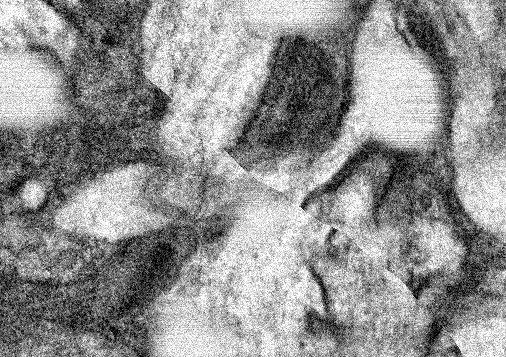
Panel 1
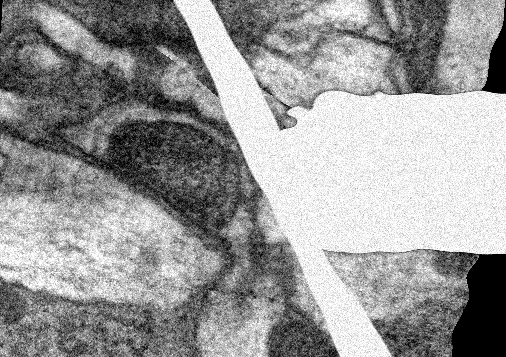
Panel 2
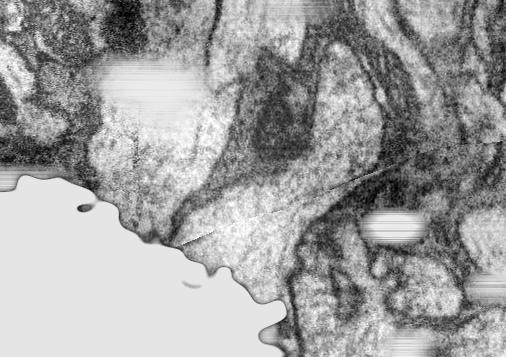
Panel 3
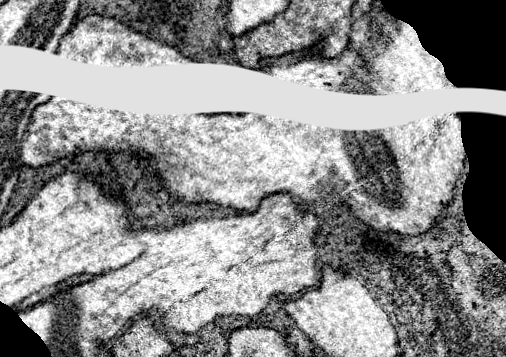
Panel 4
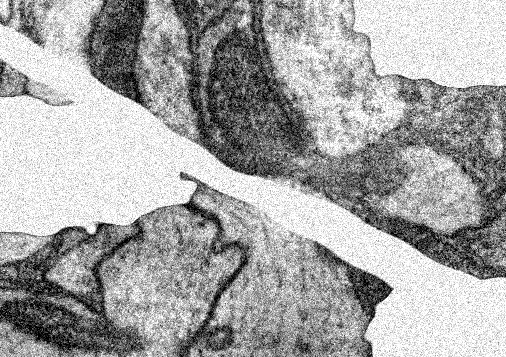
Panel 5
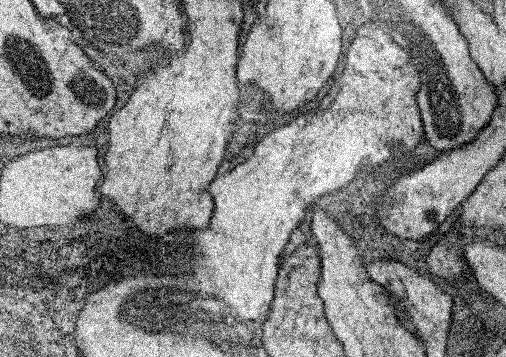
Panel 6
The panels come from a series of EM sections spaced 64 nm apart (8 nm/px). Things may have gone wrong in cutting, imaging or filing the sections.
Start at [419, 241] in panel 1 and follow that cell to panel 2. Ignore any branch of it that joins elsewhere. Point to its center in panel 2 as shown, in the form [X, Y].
[347, 9]

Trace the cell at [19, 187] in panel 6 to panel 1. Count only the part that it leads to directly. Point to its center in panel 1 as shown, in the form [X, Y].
[114, 208]

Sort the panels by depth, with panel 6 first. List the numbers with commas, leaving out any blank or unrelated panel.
6, 4, 3, 1, 5, 2

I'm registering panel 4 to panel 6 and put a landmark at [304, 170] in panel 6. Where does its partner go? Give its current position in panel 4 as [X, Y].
[180, 141]

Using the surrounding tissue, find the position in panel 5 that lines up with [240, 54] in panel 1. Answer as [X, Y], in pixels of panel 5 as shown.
[302, 61]

